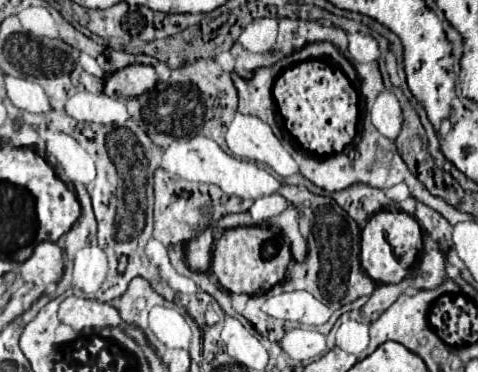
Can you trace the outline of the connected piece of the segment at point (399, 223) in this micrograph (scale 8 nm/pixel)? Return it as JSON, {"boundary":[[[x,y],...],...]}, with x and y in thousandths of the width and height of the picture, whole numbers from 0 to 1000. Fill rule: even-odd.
{"boundary":[[[797,565],[776,581],[755,629],[755,715],[789,763],[839,758],[885,683],[885,629],[877,597],[839,565]]]}

